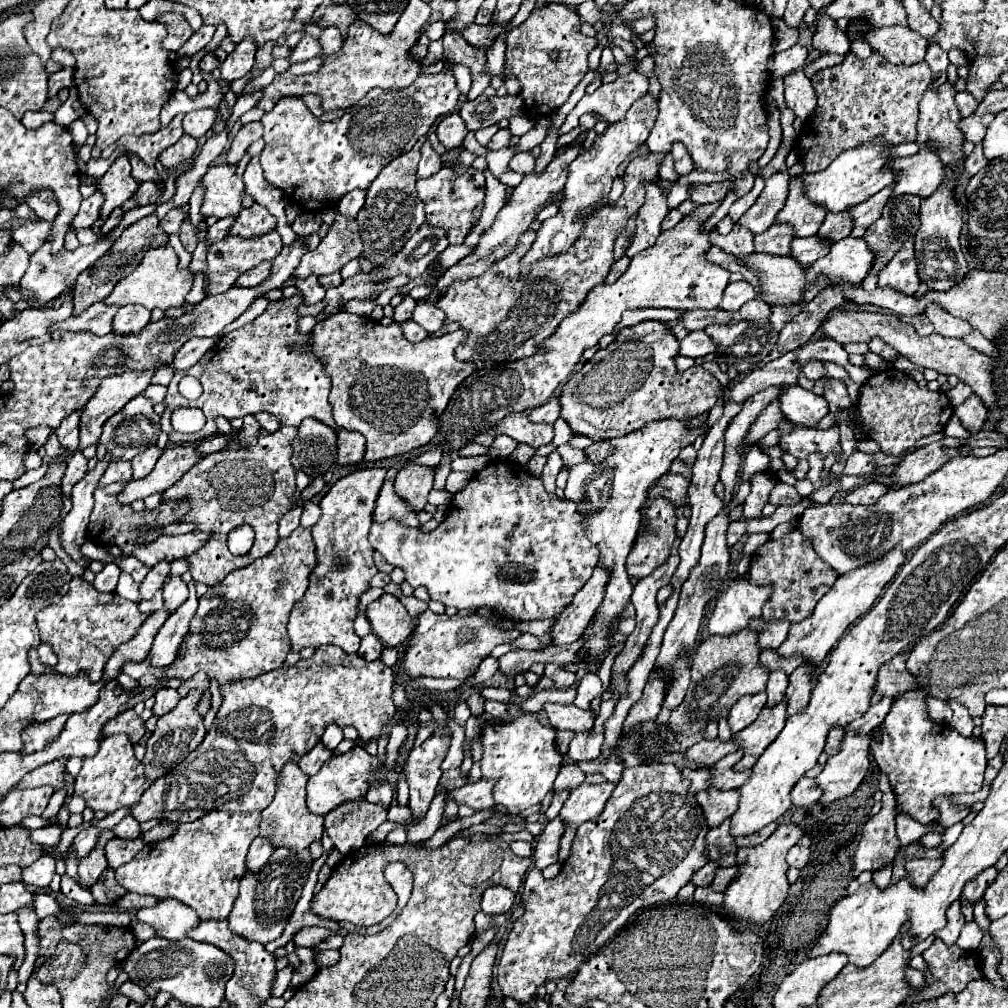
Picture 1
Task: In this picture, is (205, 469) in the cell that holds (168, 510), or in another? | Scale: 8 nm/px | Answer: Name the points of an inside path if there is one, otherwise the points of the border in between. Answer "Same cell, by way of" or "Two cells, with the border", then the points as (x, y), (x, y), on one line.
Two cells, with the border (163, 500), (185, 499), (186, 502), (189, 503), (189, 513), (187, 513), (185, 517), (181, 519), (181, 523)

